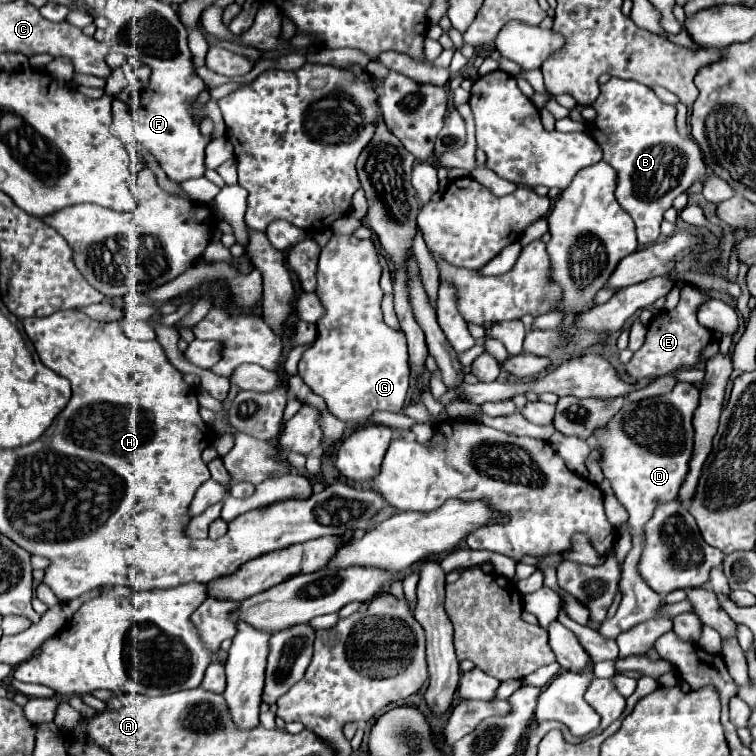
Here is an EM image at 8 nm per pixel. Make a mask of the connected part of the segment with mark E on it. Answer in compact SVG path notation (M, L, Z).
M693 284L681 286L681 300L673 310L661 310L649 324L645 344L633 354L627 364L627 372L633 380L641 380L645 376L663 376L675 372L679 368L693 368L701 364L701 352L711 342L711 330L701 326L695 318L699 306L711 300L711 296L699 290Z

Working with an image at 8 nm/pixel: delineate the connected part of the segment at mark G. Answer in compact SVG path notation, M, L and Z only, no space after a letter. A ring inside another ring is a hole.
M333 236L327 246L321 250L317 264L317 288L315 294L321 300L323 316L317 320L317 340L309 350L303 352L299 360L301 380L327 402L327 408L339 420L361 426L375 412L401 412L409 388L409 364L407 364L407 342L405 334L387 326L381 314L381 296L379 286L381 268L377 262L377 252L371 240L359 240L355 236Z

